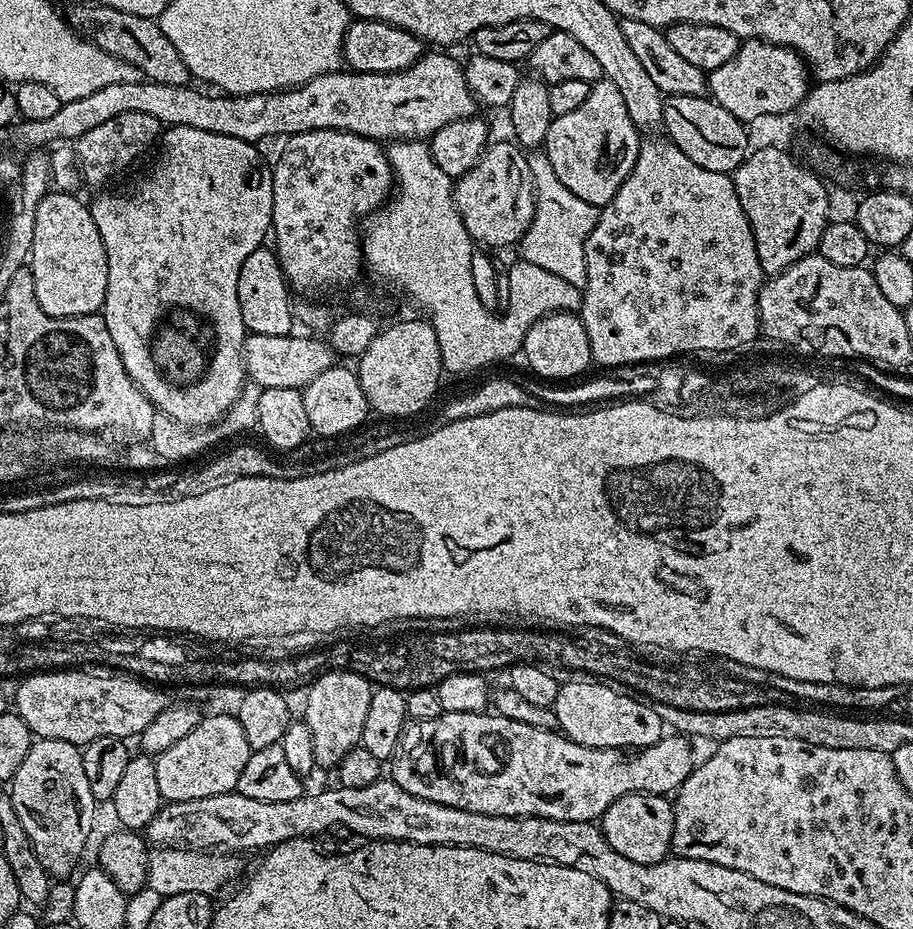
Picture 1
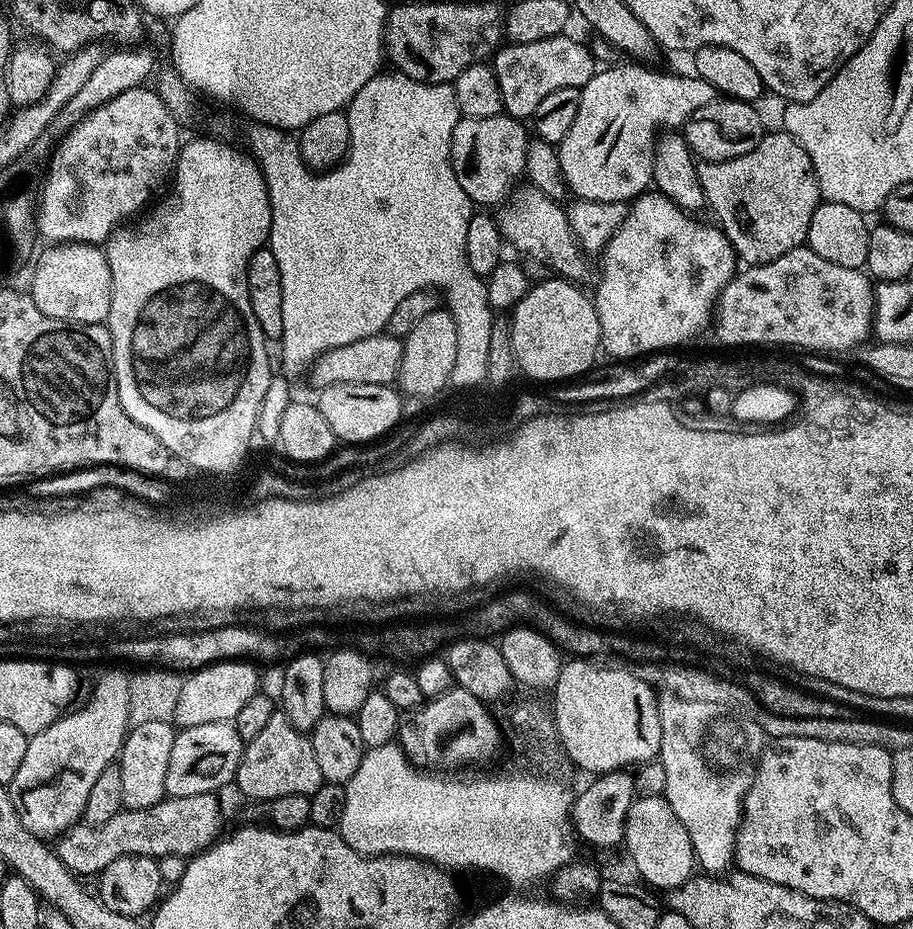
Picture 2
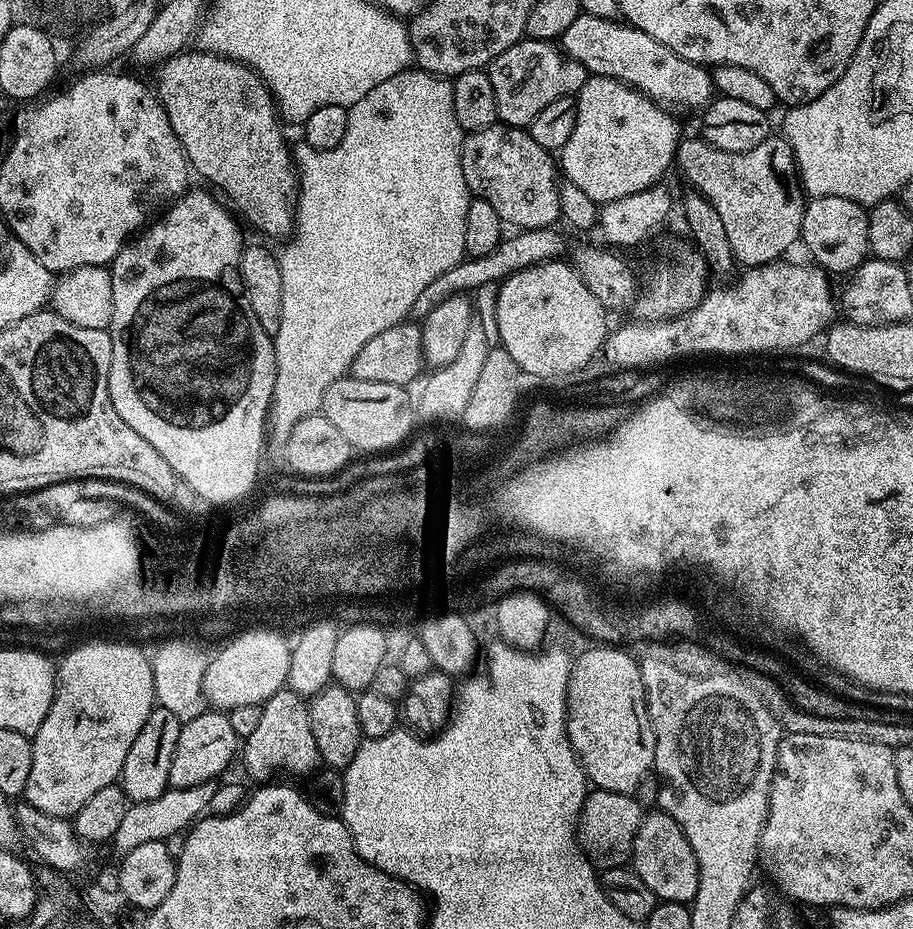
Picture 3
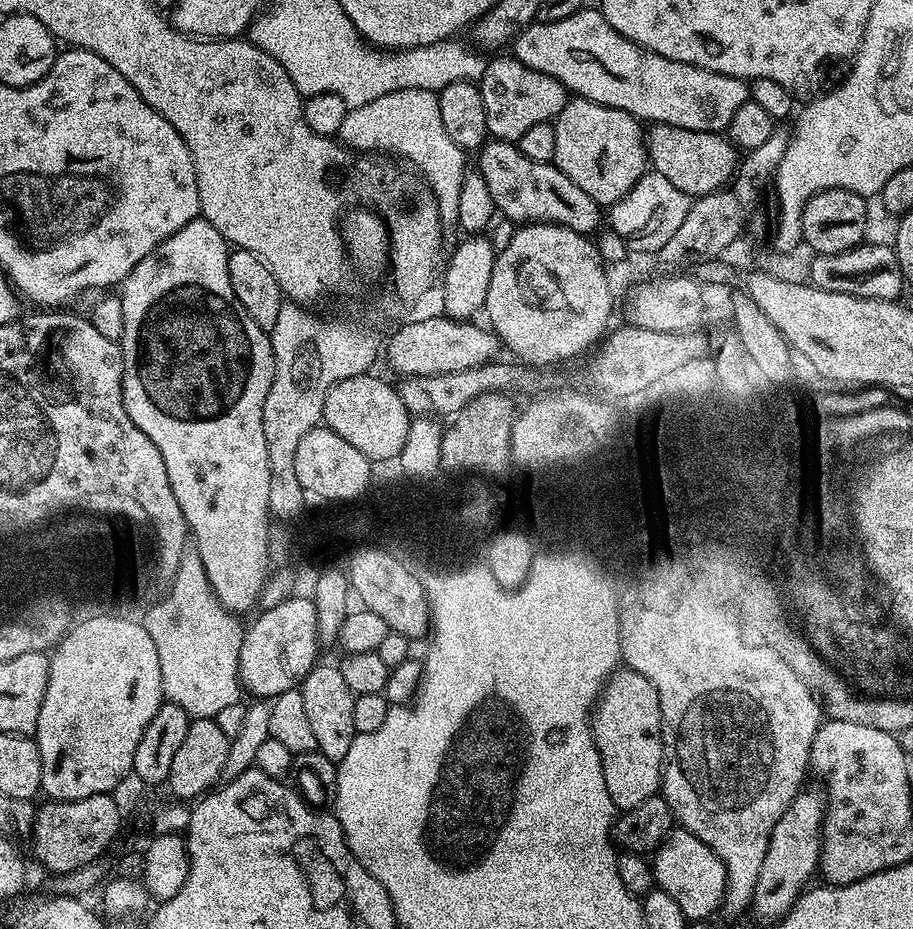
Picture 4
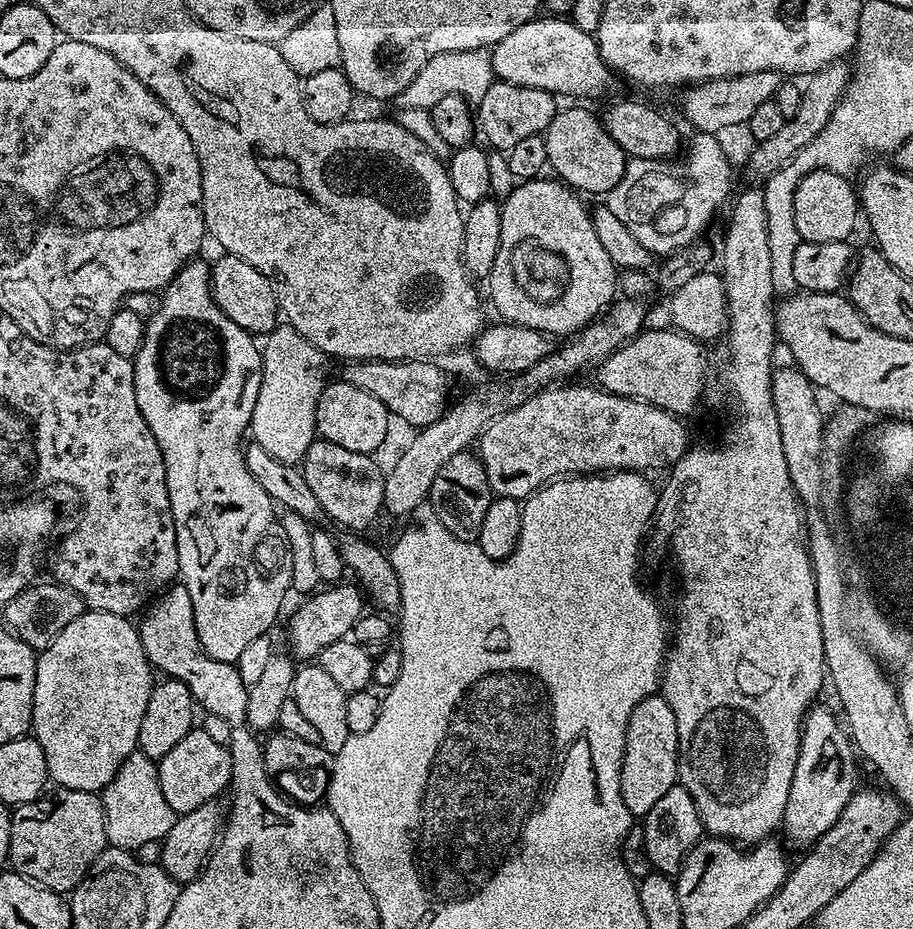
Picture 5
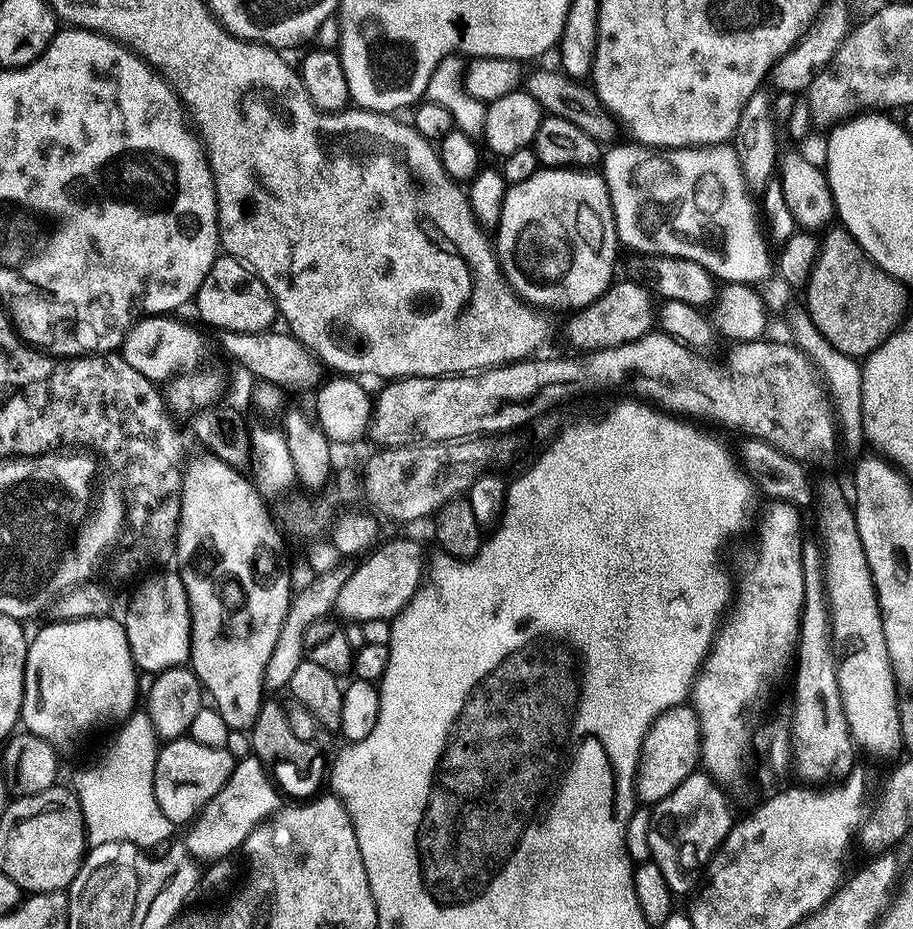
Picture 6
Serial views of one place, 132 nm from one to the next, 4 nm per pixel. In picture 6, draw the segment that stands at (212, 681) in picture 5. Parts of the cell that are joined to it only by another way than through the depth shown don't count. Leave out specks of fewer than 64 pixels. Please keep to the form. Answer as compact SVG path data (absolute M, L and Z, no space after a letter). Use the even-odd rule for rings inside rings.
M160 570L148 579L150 579L148 582L135 590L136 598L129 604L126 616L122 618L122 623L126 630L127 641L130 642L132 660L137 669L143 673L146 671L147 674L155 674L164 672L166 669L181 667L189 661L192 619L189 614L189 598L186 596L185 583L182 582L177 571Z

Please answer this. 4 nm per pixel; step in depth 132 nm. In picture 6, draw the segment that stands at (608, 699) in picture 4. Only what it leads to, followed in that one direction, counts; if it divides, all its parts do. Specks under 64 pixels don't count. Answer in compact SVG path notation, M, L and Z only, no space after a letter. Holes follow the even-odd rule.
M687 703L667 708L655 720L642 742L640 761L636 767L636 799L641 805L651 806L666 798L691 772L697 771L700 758L700 723L696 711Z

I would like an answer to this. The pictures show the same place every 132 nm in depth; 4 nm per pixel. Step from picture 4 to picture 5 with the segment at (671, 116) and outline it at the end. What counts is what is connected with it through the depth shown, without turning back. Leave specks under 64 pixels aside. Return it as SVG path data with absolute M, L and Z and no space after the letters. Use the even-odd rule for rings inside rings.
M544 14L535 20L518 26L518 30L510 30L502 42L492 45L492 74L496 80L505 80L514 86L534 86L538 90L546 90L557 97L563 96L604 96L618 81L617 73L606 63L600 48L596 45L593 33L580 30L571 19L561 18L556 14ZM758 70L754 74L741 76L727 76L721 80L703 80L701 84L693 84L683 93L680 108L684 116L693 124L696 132L711 132L721 134L727 128L736 128L747 125L750 114L754 109L762 106L762 102L773 99L782 82L779 72Z

